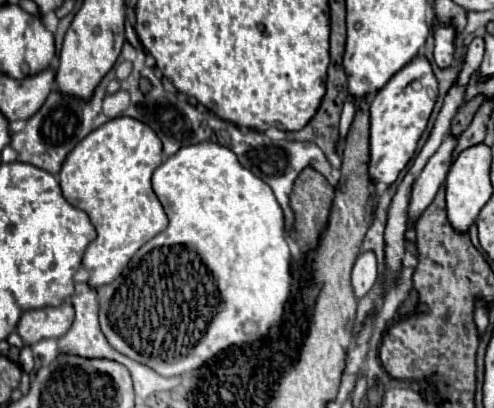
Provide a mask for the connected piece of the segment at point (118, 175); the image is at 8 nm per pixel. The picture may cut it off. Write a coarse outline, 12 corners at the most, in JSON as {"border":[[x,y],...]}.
{"border":[[130,116],[66,156],[64,198],[96,238],[98,288],[168,226],[152,190],[162,142]]}

